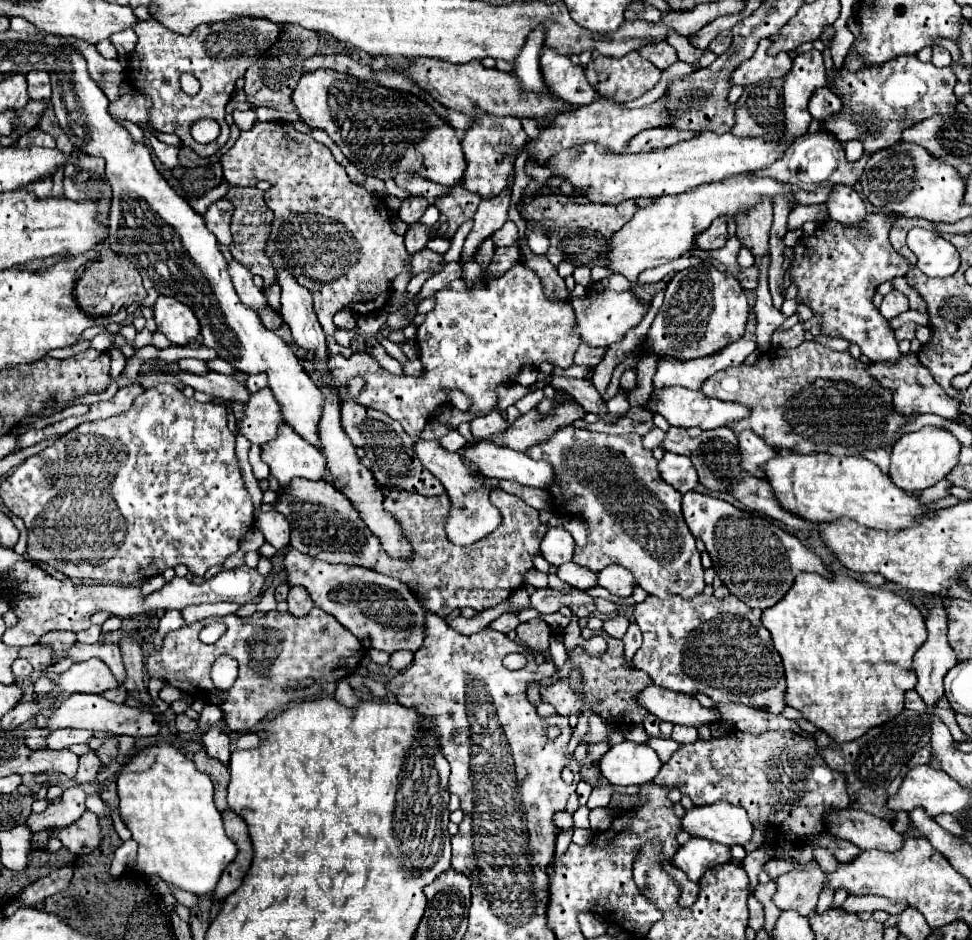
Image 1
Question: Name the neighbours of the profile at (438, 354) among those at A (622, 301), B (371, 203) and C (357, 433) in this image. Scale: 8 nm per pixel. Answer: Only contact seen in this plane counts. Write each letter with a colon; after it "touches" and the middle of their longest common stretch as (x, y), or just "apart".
A: touches (575, 319)
B: touches (342, 355)
C: touches (374, 408)

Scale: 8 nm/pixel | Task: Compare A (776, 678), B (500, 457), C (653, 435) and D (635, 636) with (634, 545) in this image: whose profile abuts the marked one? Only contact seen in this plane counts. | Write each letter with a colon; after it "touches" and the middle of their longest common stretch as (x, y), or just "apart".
A: touches (674, 593)
B: touches (547, 462)
C: touches (643, 444)
D: apart

